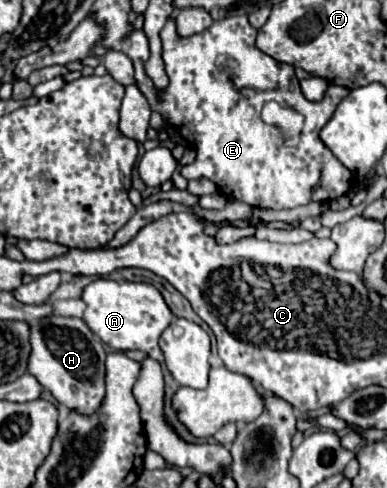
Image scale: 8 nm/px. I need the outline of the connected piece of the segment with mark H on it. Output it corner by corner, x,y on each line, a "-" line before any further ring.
45,316
29,324
31,354
27,372
33,374
61,404
75,412
95,412
105,392
105,350
81,318

